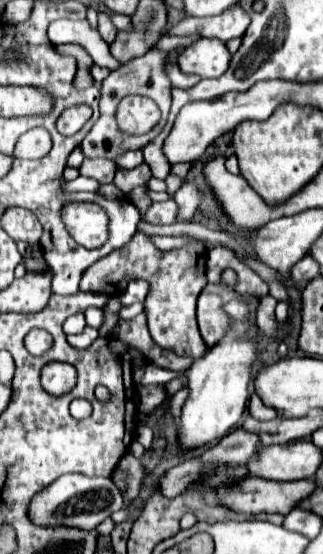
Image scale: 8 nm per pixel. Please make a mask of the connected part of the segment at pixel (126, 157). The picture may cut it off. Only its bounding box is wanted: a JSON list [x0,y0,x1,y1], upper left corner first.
[115,151,143,169]

